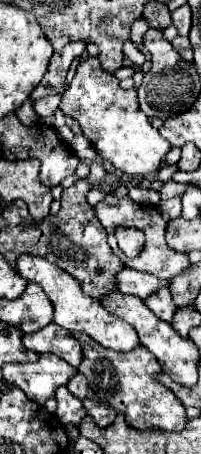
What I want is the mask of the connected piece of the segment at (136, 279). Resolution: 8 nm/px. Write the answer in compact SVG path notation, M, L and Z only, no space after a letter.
M124 269L124 273L120 273L120 277L116 277L118 281L118 289L126 295L136 295L140 299L150 297L152 293L156 293L162 287L170 287L170 281L152 277L148 273L140 273L134 269Z

